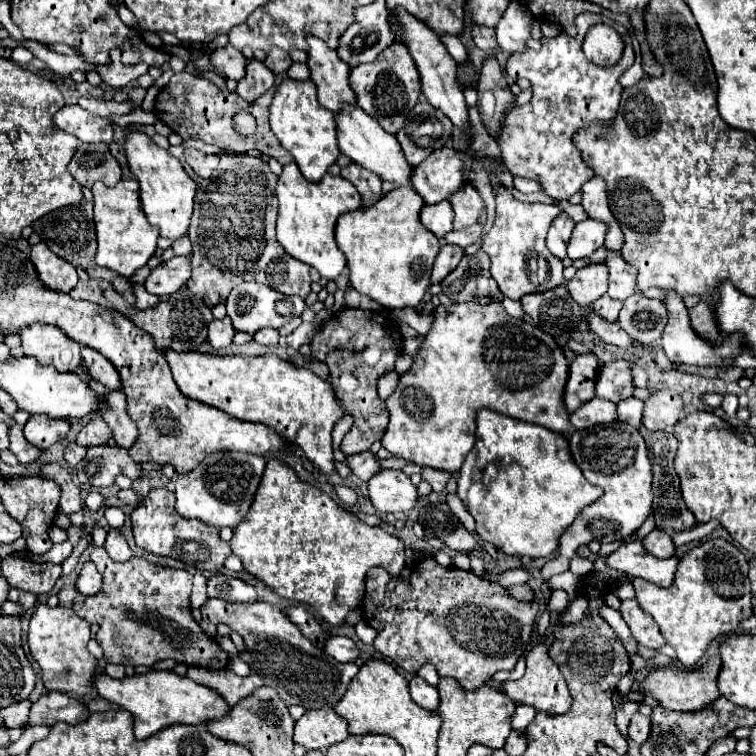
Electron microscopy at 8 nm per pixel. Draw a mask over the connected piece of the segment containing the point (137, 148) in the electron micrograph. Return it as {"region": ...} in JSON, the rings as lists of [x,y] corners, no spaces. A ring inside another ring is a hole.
{"region":[[[133,129],[125,135],[123,149],[125,149],[125,157],[129,161],[129,169],[135,175],[135,179],[139,181],[141,207],[143,207],[149,223],[153,223],[163,237],[177,239],[177,237],[185,235],[189,221],[191,221],[191,213],[193,213],[193,199],[195,199],[197,185],[187,175],[181,161],[175,159],[173,155],[169,155],[167,149],[161,149],[159,145],[155,145],[147,133],[137,131],[137,129]]]}

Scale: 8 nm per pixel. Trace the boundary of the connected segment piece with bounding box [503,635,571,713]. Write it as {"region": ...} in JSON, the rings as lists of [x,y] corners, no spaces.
{"region":[[[547,635],[539,639],[533,649],[527,653],[527,671],[519,681],[505,681],[503,683],[503,693],[509,695],[515,703],[525,703],[531,705],[535,711],[545,711],[545,713],[567,713],[571,707],[571,695],[567,689],[567,683],[559,671],[559,667],[551,661],[549,657],[549,645],[553,643],[553,635]]]}

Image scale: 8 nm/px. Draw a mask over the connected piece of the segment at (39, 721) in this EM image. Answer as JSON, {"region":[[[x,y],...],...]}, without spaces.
{"region":[[[45,693],[39,697],[39,701],[31,703],[29,711],[29,725],[55,725],[59,721],[63,723],[79,723],[89,715],[85,703],[65,695],[65,693]]]}

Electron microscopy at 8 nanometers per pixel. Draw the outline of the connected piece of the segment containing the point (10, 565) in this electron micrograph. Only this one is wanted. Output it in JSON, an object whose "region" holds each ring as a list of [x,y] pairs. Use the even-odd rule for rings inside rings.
{"region":[[[11,553],[3,559],[3,577],[11,587],[43,595],[49,593],[61,577],[61,565],[35,563],[25,559],[21,553]]]}

